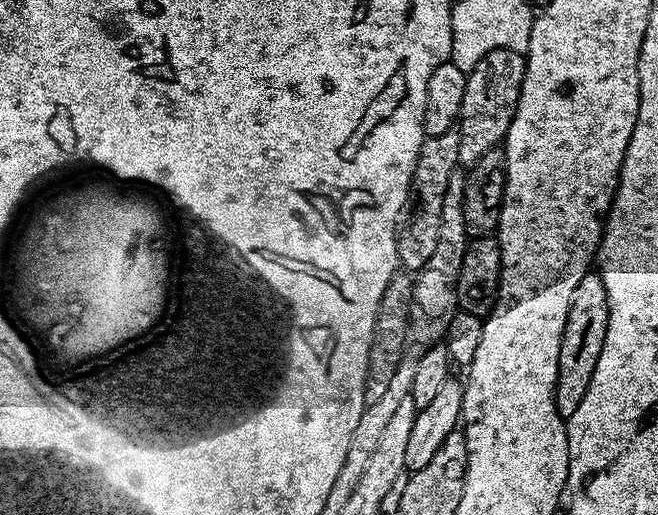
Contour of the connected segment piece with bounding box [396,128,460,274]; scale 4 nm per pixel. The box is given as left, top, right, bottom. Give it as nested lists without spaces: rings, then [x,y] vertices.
[[[451,128],[446,130],[446,134],[425,136],[418,150],[412,184],[408,188],[406,215],[396,234],[396,259],[405,272],[419,272],[422,266],[426,266],[426,262],[430,262],[430,257],[438,246],[438,230],[442,226],[442,202],[446,198],[446,186],[450,186],[450,174],[454,174],[460,164],[459,145],[460,133],[456,128]]]

